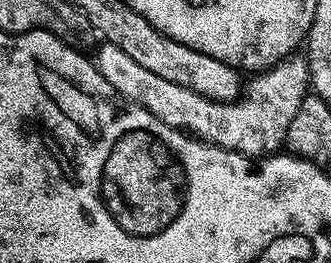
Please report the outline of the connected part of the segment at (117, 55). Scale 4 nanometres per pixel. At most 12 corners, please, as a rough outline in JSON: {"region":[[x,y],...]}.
{"region":[[97,44],[98,72],[199,141],[251,157],[283,150],[310,87],[305,58],[222,102]]}

